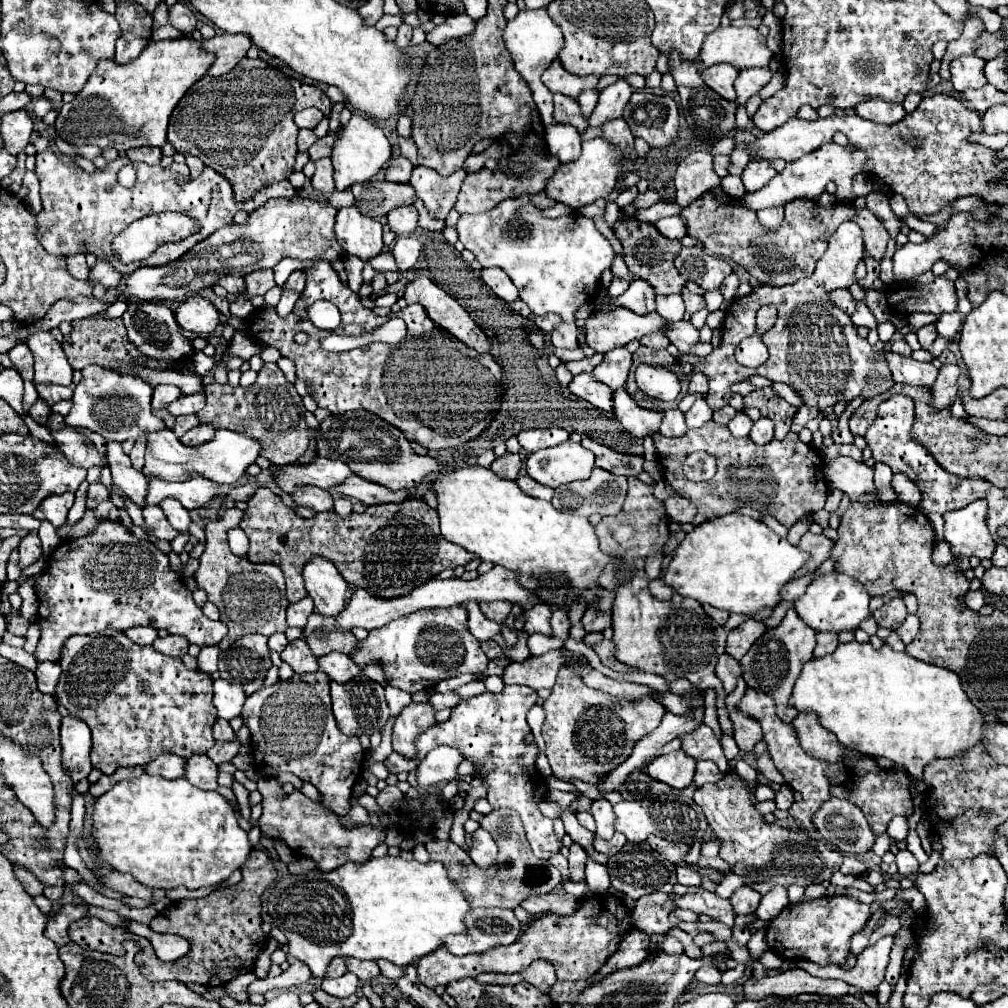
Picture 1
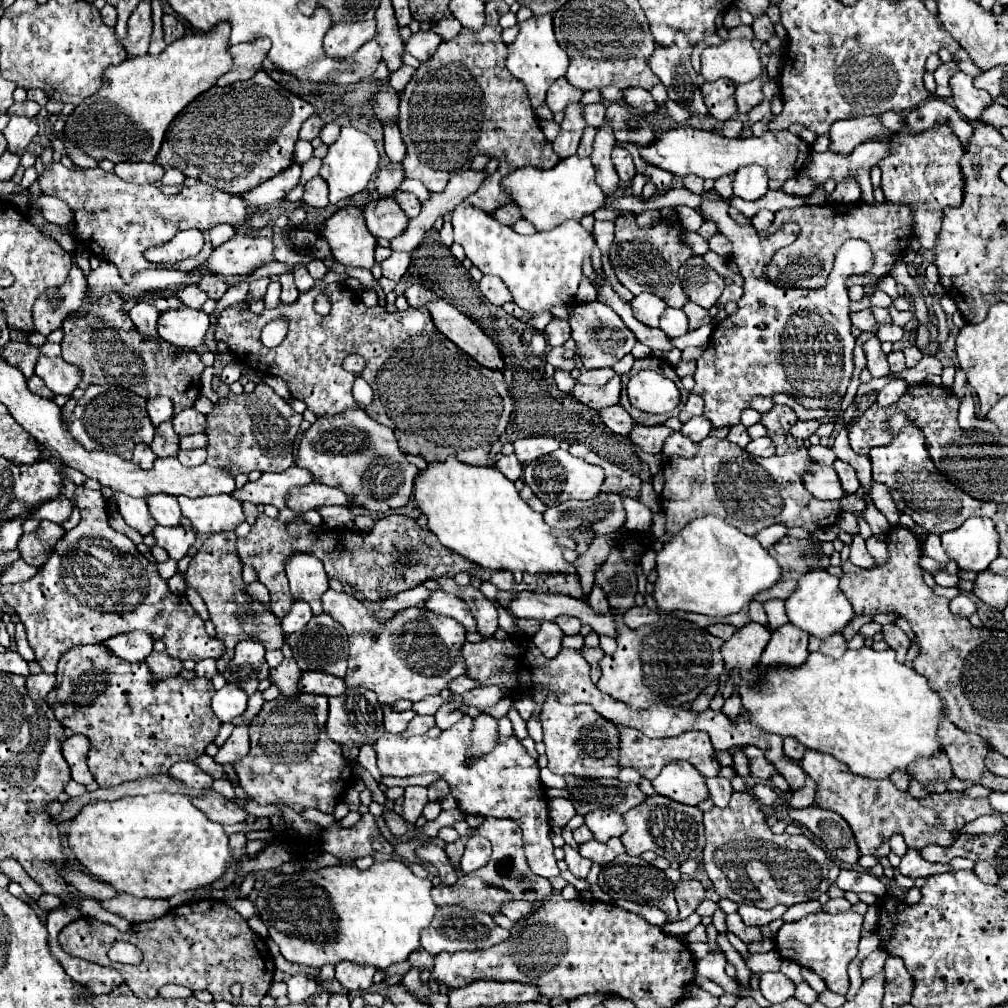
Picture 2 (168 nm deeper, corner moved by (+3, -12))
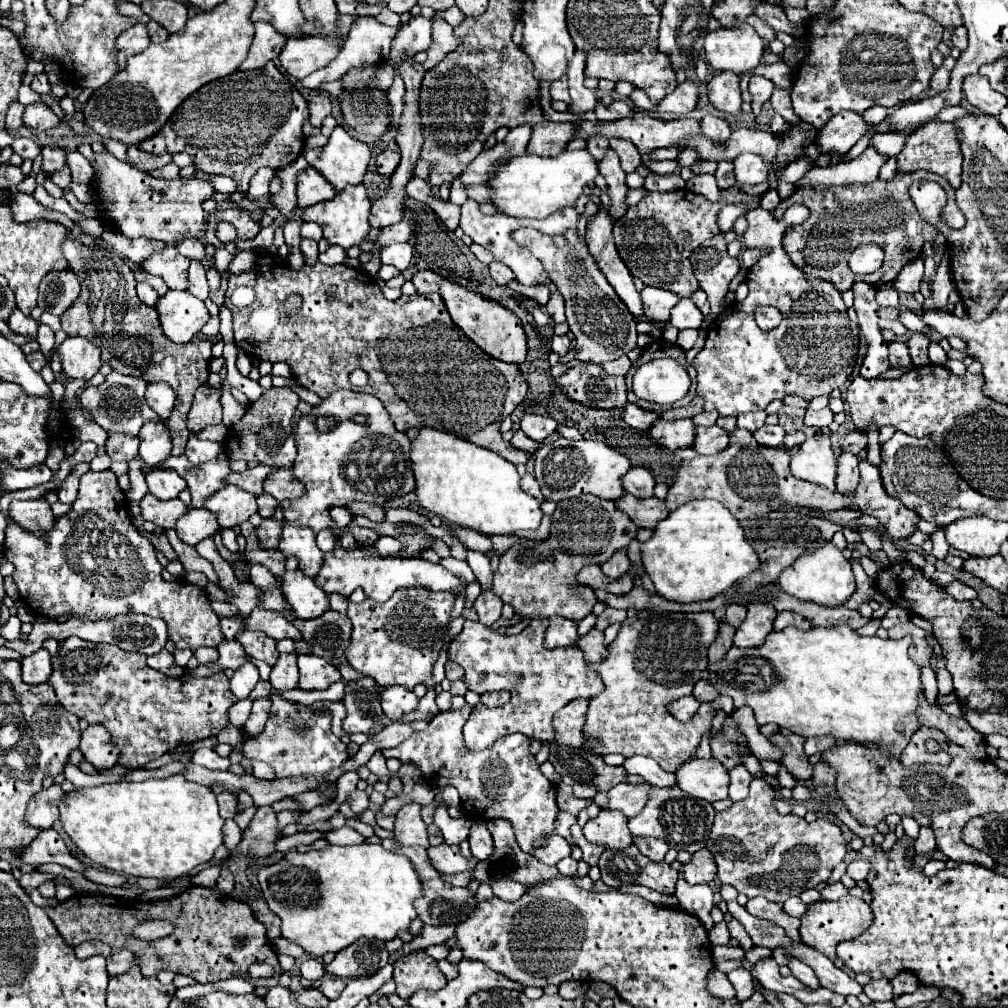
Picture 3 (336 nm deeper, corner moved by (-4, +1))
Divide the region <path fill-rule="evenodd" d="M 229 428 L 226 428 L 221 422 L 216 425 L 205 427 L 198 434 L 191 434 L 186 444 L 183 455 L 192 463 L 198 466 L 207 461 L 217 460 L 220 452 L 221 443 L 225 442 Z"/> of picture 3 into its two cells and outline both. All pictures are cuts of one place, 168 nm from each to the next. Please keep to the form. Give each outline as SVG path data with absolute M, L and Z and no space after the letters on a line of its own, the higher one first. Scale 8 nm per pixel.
M221 422L216 425L210 425L202 429L200 433L197 434L198 438L207 439L207 441L215 441L217 443L225 442L225 437L227 436L229 428L226 428Z
M191 434L183 455L193 466L198 466L202 463L207 463L207 461L217 460L220 447L220 443L207 441L207 439L198 438L197 434Z

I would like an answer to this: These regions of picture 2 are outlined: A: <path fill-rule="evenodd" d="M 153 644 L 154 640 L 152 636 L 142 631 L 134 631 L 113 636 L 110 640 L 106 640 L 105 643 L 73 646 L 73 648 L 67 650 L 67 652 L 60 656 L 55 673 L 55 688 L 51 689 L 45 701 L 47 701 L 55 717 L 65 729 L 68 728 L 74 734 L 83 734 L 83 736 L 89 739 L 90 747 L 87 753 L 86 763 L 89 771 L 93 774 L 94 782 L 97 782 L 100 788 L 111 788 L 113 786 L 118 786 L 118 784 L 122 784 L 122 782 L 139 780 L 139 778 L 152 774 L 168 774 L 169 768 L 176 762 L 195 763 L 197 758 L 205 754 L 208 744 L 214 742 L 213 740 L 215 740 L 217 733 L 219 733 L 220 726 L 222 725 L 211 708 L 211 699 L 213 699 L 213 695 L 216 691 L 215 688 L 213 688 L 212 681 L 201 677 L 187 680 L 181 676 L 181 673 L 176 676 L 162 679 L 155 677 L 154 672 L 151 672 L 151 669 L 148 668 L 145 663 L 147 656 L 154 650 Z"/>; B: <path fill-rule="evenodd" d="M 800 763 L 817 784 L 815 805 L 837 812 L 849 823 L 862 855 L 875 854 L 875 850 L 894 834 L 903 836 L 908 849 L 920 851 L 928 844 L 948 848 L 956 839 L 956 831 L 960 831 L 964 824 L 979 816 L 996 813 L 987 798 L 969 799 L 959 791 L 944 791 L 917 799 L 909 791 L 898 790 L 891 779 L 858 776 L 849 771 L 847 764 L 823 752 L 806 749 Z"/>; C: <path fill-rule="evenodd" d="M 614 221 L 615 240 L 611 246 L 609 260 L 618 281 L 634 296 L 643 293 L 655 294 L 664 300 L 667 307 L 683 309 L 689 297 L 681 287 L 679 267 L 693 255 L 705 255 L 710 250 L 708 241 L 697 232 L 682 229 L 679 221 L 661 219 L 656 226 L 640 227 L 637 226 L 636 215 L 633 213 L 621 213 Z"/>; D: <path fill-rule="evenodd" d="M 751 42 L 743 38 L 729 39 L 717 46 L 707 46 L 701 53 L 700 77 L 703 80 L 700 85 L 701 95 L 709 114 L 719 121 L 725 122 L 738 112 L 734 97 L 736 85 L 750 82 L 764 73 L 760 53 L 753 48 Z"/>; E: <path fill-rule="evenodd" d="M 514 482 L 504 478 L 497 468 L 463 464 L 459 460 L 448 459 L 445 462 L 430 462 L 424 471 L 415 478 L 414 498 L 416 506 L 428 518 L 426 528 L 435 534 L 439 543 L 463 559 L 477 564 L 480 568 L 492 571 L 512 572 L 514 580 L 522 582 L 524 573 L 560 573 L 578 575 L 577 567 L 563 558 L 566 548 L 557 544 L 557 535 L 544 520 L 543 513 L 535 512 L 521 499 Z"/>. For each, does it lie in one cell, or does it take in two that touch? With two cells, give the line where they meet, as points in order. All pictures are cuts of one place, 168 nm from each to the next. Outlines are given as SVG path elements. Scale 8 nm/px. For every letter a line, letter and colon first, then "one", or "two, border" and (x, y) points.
A: two, border (104, 643), (112, 653), (119, 655), (127, 661), (144, 661)
B: one
C: two, border (682, 229), (679, 238), (694, 254)
D: two, border (703, 81), (727, 77), (736, 84)
E: one

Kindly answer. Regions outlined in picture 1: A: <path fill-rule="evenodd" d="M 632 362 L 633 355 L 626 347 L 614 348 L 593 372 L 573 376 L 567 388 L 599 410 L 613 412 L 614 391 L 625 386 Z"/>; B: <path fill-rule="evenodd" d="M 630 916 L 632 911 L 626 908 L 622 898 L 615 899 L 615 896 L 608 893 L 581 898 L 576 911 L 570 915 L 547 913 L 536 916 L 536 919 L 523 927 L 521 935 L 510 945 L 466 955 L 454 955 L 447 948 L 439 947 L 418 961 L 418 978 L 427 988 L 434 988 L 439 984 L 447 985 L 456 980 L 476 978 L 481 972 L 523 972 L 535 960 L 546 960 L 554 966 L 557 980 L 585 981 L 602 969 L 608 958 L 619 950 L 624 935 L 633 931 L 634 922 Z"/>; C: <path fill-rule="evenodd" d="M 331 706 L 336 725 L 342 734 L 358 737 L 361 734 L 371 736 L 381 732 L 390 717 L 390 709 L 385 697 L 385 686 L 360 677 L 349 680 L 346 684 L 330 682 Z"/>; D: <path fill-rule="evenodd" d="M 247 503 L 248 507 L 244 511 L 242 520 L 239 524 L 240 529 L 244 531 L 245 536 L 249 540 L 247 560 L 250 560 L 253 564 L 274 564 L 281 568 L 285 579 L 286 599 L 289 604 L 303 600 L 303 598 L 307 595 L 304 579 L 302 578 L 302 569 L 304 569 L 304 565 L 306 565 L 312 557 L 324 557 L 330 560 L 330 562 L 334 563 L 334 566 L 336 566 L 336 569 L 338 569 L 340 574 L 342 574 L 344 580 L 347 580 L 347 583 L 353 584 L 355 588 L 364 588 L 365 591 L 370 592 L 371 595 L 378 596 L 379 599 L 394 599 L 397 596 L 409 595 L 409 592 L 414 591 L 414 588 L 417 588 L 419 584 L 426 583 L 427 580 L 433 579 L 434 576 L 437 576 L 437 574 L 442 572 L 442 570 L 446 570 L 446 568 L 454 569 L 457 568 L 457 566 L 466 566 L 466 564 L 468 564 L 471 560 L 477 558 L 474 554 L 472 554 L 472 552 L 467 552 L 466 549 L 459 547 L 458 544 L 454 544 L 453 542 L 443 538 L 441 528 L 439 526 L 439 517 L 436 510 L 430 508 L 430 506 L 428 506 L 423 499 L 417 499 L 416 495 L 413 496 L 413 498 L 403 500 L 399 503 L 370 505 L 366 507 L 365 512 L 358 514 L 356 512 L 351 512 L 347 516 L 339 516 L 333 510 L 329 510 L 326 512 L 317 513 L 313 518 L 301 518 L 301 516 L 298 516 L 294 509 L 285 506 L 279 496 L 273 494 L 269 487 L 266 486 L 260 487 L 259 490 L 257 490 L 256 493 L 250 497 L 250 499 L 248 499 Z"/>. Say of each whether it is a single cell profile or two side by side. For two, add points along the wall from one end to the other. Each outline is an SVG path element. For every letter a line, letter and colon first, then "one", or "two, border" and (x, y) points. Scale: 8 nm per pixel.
A: two, border (591, 373), (596, 380), (605, 383), (614, 390)
B: one
C: one
D: one

